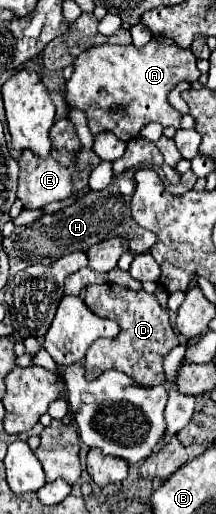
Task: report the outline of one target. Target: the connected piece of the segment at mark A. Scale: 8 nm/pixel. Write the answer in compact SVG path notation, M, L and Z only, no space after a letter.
M152 37L140 49L134 45L100 45L76 57L74 73L66 81L66 101L88 115L94 135L108 129L118 139L130 141L152 121L180 129L182 115L168 103L168 93L180 81L198 81L198 77L192 49L184 49L168 37Z

